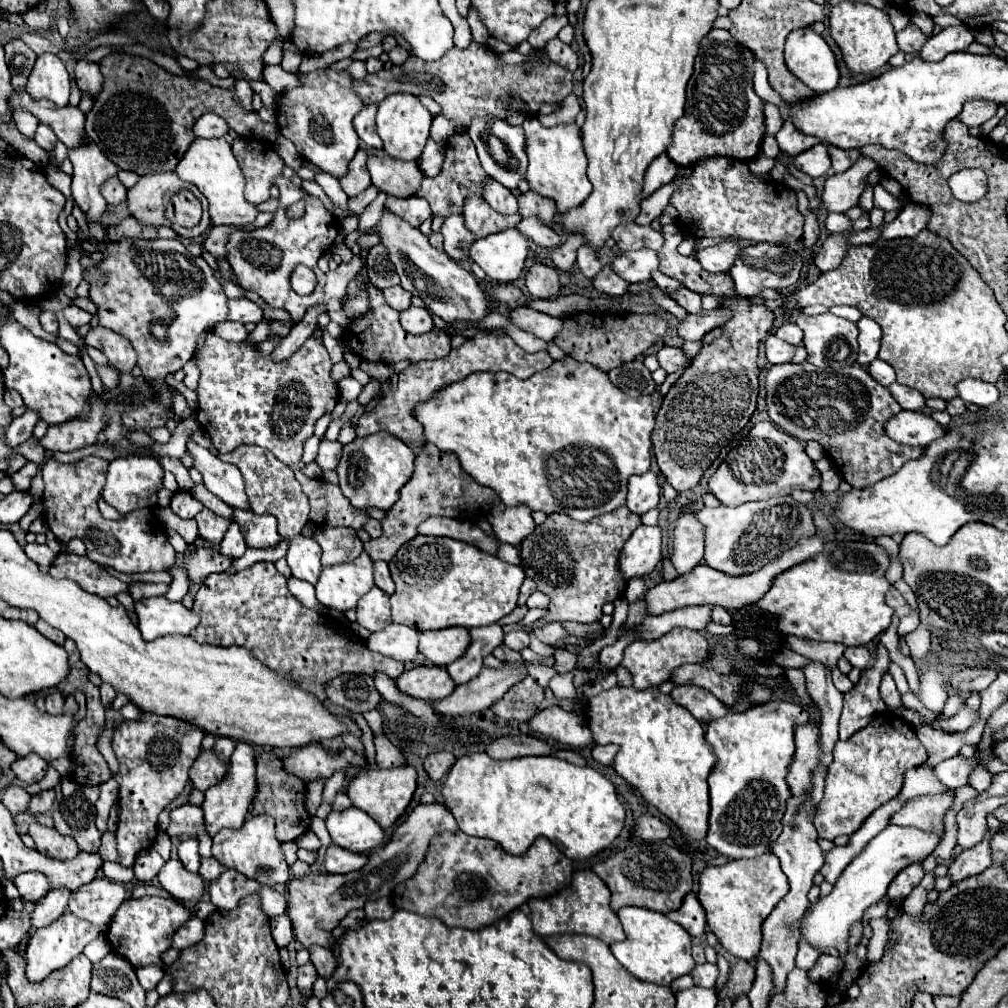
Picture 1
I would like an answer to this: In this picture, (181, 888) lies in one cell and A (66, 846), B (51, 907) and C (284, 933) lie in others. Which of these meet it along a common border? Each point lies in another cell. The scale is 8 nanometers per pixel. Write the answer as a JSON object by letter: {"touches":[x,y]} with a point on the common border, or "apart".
{"A":"apart","B":"apart","C":"apart"}

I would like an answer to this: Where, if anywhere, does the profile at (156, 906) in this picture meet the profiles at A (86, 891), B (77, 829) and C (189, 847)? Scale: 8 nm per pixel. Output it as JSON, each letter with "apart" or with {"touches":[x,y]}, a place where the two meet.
{"A":{"touches":[115,911]},"B":"apart","C":"apart"}

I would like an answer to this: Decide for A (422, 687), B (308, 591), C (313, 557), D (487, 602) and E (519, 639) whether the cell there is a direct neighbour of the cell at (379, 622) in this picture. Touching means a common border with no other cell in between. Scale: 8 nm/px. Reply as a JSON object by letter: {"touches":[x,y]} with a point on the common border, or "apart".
{"A":"apart","B":"apart","C":"apart","D":{"touches":[390,609]},"E":"apart"}

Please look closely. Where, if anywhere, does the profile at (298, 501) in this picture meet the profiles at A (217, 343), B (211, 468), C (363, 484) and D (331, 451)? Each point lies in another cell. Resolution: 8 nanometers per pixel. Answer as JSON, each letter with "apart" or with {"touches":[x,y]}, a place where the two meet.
{"A":{"touches":[260,447]},"B":{"touches":[242,478]},"C":"apart","D":"apart"}

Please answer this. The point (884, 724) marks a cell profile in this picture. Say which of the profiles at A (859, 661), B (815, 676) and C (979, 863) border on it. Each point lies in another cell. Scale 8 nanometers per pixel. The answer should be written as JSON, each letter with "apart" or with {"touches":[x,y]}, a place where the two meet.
{"A":"apart","B":{"touches":[832,754]},"C":"apart"}

